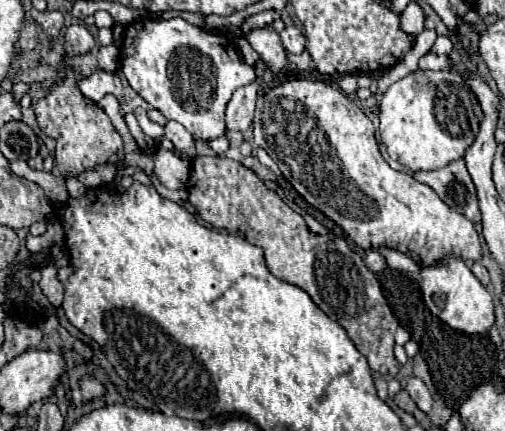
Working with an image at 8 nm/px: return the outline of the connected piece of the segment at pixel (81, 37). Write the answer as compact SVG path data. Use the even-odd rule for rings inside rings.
M74 23L64 33L64 51L68 57L72 55L86 55L96 45L94 37L88 33L88 29L80 23Z

